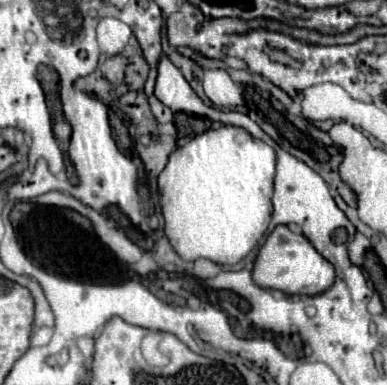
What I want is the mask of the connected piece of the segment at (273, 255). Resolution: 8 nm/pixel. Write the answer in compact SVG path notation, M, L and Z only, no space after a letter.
M278 225L260 247L252 277L254 283L264 289L278 289L288 295L316 295L332 285L334 265L326 261L304 235L290 231L288 225Z

